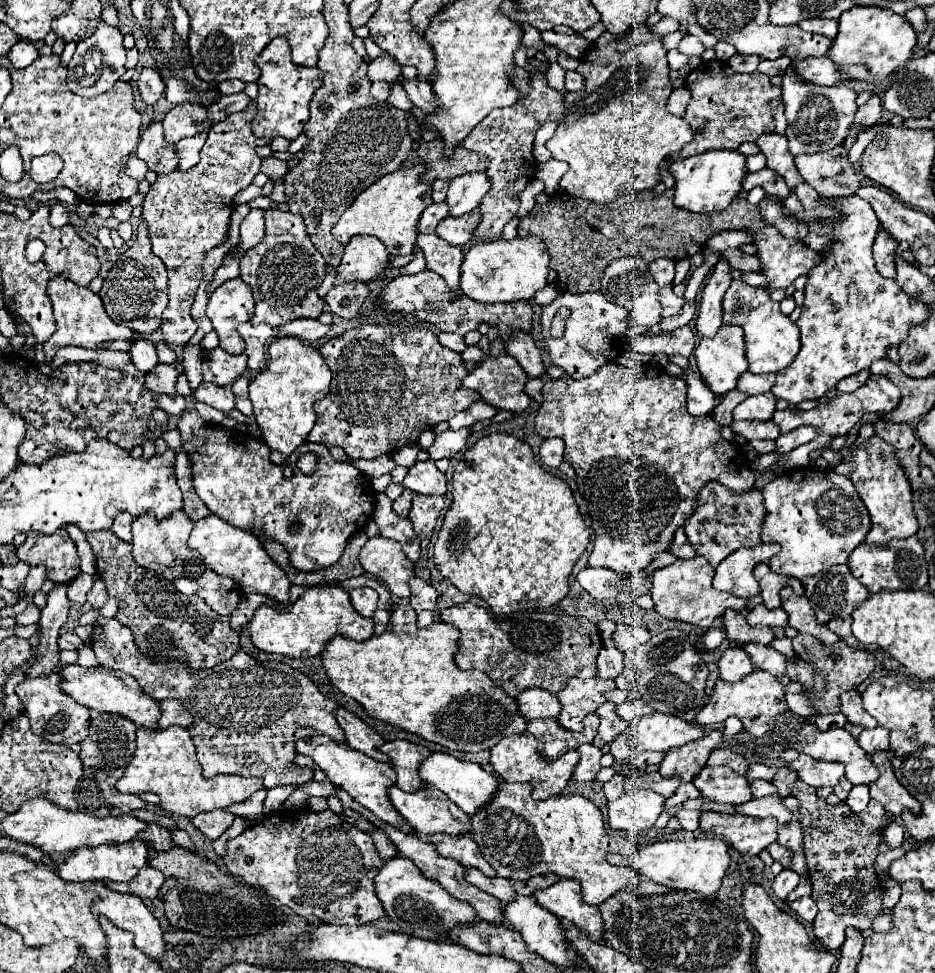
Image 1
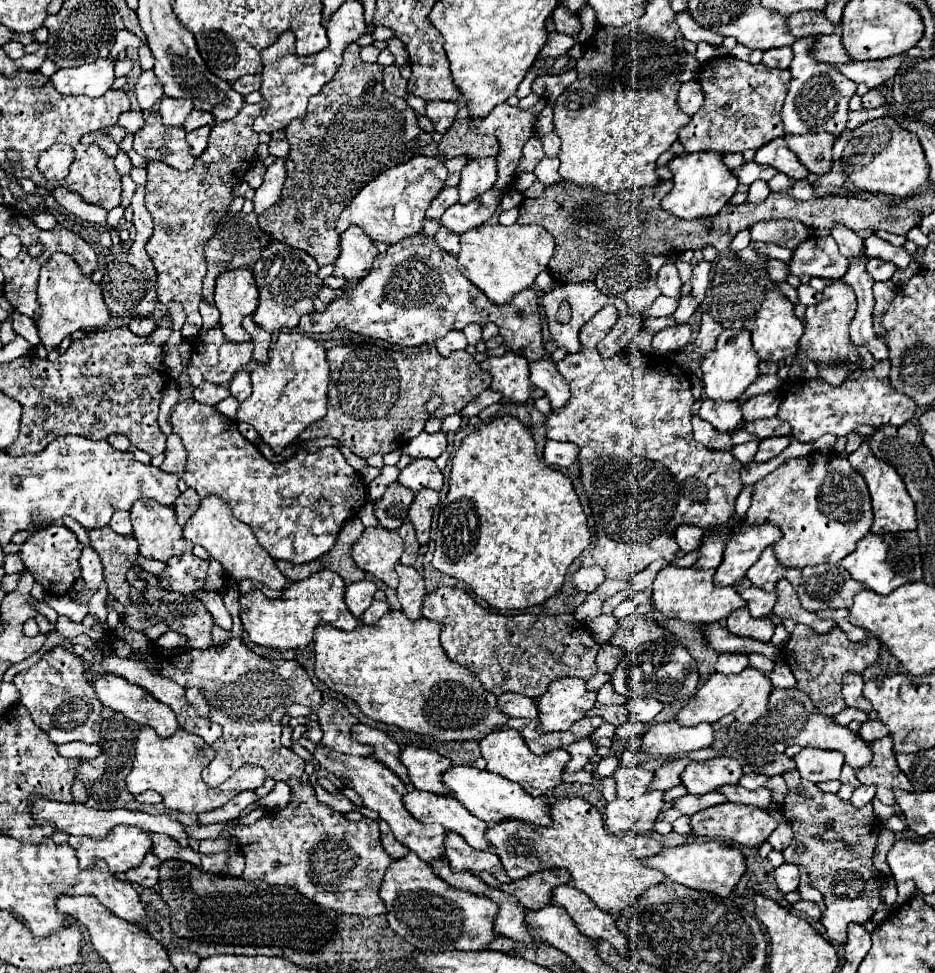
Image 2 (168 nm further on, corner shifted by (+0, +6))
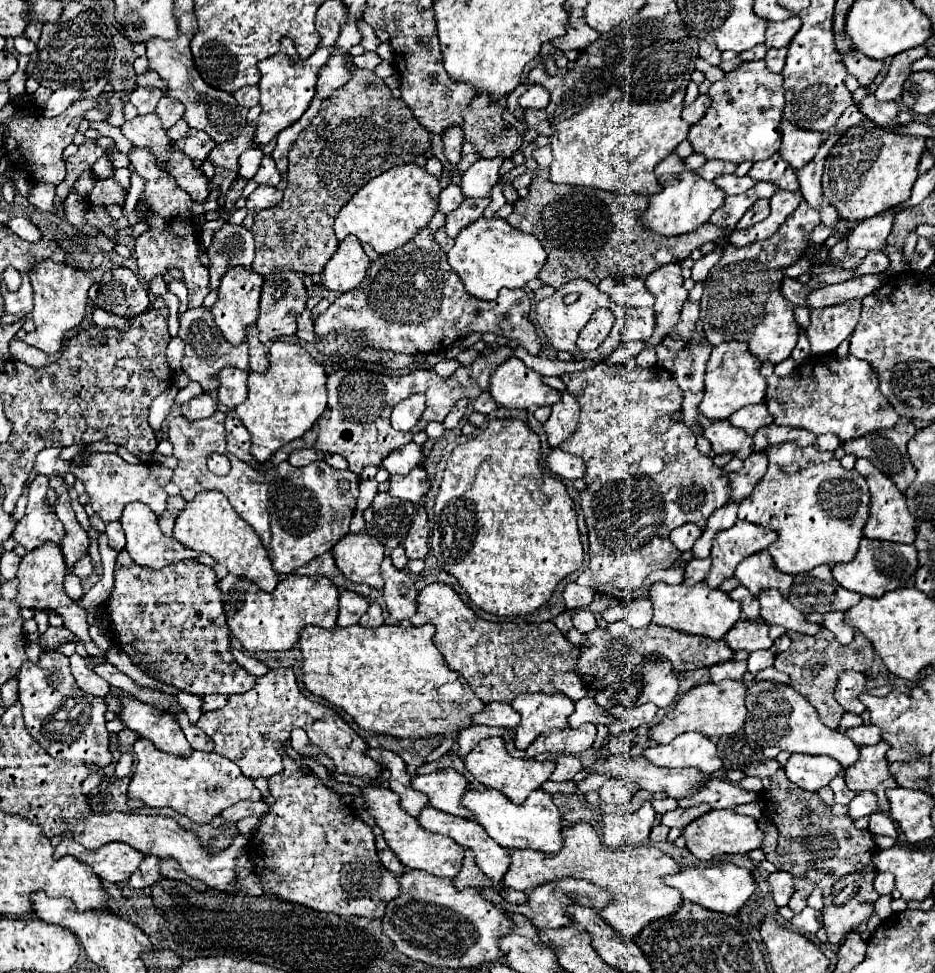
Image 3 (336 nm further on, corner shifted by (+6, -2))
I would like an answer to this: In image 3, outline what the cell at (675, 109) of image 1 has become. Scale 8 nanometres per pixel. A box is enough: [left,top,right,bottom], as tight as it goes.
[681,95,711,125]

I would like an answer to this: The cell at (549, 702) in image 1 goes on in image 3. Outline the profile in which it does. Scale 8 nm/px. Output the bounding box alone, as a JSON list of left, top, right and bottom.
[473,703,521,729]

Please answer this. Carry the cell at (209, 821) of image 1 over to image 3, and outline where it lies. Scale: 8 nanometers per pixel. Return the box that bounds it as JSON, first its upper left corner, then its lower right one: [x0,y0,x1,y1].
[219,801,269,823]

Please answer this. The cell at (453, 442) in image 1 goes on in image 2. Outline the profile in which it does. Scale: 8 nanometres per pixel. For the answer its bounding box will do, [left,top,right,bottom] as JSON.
[403,433,447,459]

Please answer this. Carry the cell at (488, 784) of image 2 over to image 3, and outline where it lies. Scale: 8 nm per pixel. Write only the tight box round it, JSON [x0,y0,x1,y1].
[463,789,561,853]

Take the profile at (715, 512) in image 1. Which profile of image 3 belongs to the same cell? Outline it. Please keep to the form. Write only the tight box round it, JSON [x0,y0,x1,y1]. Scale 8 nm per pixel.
[685,559,711,585]

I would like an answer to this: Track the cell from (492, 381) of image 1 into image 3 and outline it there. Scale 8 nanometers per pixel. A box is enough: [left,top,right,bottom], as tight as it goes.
[489,357,561,409]

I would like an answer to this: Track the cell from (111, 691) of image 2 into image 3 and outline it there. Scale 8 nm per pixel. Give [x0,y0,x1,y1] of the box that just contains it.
[119,697,191,755]

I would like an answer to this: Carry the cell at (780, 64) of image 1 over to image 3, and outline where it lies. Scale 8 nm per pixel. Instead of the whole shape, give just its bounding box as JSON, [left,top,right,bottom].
[765,49,787,73]

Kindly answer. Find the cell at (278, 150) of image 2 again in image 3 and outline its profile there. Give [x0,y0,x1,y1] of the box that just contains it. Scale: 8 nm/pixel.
[253,155,281,185]

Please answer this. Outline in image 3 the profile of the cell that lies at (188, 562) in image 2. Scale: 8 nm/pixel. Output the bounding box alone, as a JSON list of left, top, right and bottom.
[105,551,255,695]

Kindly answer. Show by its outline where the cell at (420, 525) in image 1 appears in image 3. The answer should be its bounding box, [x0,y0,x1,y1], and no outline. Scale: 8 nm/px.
[403,507,430,559]

